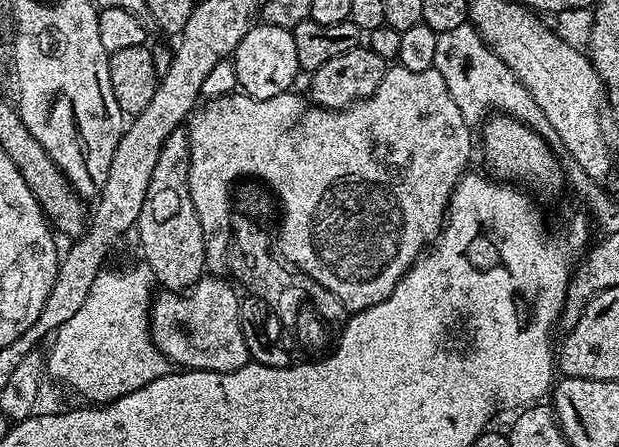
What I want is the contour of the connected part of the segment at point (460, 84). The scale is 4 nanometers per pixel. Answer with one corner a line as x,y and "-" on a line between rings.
469,22
438,35
433,63
434,69
443,76
448,93
455,100
456,107
460,108
464,121
472,127
479,126
493,111
497,111
524,122
540,134
548,145
559,146
559,135
552,129
552,123
545,118
544,111
537,106
536,99
532,98
503,60
487,47

